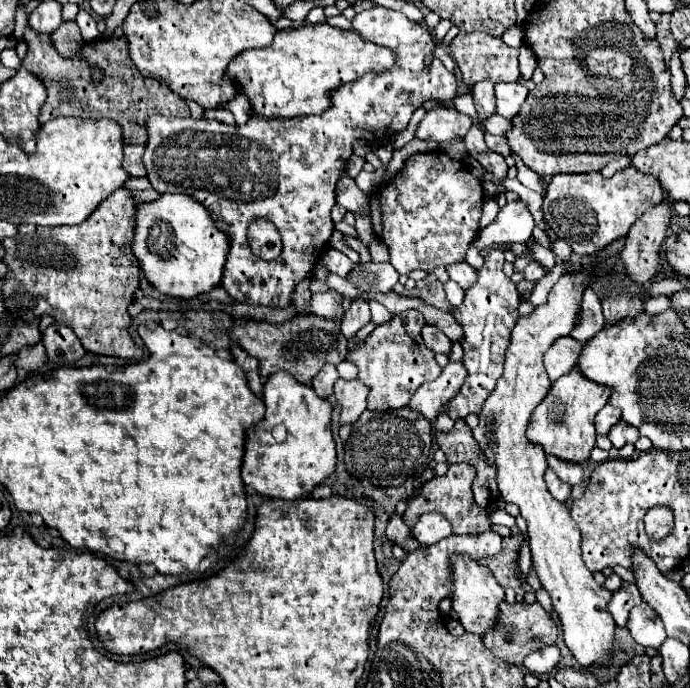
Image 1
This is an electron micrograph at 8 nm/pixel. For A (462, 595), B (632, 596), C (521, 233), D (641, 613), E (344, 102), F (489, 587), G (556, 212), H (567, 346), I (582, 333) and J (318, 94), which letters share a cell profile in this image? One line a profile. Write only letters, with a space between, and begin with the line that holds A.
A F
B
C
D
E
G
H
I
J

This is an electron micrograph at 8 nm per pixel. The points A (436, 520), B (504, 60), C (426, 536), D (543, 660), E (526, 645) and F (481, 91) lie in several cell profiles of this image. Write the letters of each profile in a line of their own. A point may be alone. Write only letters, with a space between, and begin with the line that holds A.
A C
B
D
E
F

